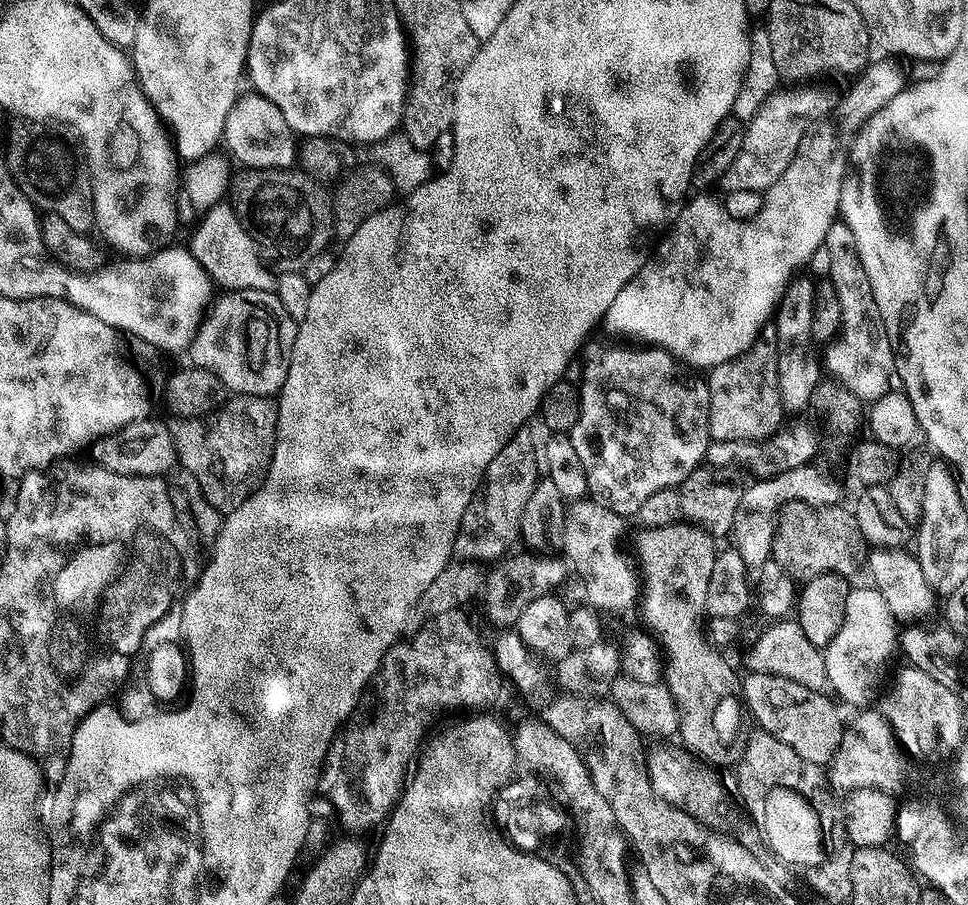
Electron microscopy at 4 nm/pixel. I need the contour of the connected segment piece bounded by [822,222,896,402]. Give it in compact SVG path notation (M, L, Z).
M837 222L826 230L823 251L828 252L827 279L832 281L838 294L838 302L842 302L842 326L838 339L827 347L823 353L822 364L828 368L833 377L846 390L850 390L861 402L871 402L882 398L893 387L896 370L896 354L892 351L892 343L888 337L886 326L882 322L882 314L878 310L878 302L874 302L874 290L870 290L870 278L866 278L866 270L856 253L854 234L850 234L850 226Z

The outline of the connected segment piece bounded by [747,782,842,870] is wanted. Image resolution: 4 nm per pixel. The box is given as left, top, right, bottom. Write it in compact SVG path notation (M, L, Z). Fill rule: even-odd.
M778 782L776 792L768 794L758 806L752 806L747 815L756 823L757 830L764 835L769 850L778 859L785 860L788 864L797 864L801 870L816 868L823 862L820 851L829 850L832 835L838 832L837 825L842 820L839 811L834 814L830 812L822 814L816 808L814 798L804 794L800 788L784 784L784 782Z

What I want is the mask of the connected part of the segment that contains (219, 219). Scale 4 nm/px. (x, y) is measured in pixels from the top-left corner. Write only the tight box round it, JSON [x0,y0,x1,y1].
[188,202,275,292]

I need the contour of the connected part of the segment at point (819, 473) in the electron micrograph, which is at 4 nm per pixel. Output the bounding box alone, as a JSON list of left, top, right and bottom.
[730,464,841,569]

